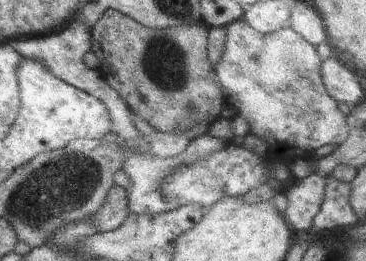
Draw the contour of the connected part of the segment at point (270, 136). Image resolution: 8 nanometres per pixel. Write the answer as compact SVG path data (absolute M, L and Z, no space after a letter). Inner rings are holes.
M241 19L227 27L227 49L215 73L225 89L227 103L245 117L251 111L257 119L249 133L263 138L272 147L283 145L281 149L293 157L314 153L323 145L341 145L349 135L346 115L339 110L337 101L327 95L319 67L321 57L315 47L292 27L277 28L263 35ZM305 77L313 79L313 87L303 81Z

